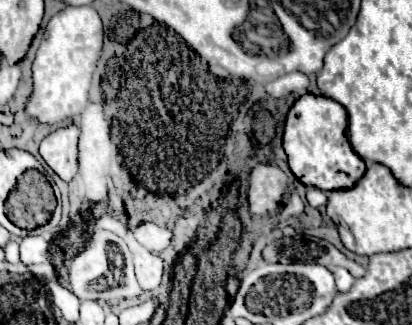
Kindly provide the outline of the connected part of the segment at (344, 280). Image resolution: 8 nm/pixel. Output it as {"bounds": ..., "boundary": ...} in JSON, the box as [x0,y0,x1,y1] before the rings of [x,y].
{"bounds":[334,268,354,292],"boundary":[[[334,268],[334,276],[336,276],[336,286],[338,286],[338,292],[348,292],[354,284],[354,278],[348,274],[348,270],[344,268]]]}

